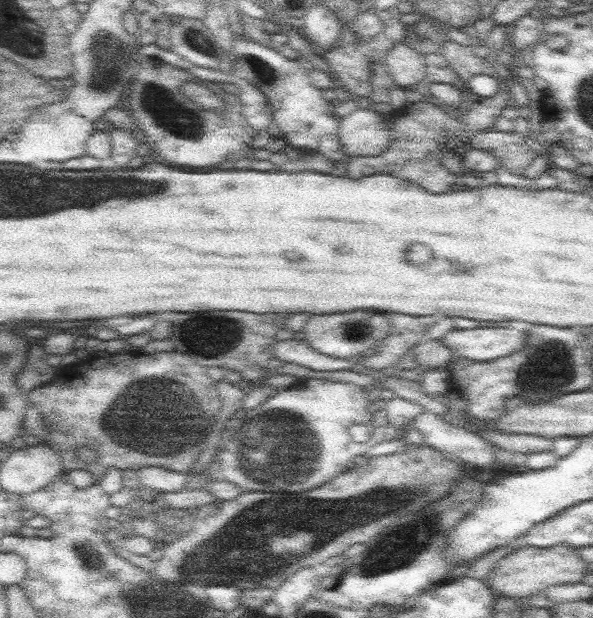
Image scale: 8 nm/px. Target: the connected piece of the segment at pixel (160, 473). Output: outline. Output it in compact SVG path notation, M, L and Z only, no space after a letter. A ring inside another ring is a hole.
M146 467L137 470L141 487L151 487L161 493L178 493L189 487L189 477L160 467Z

